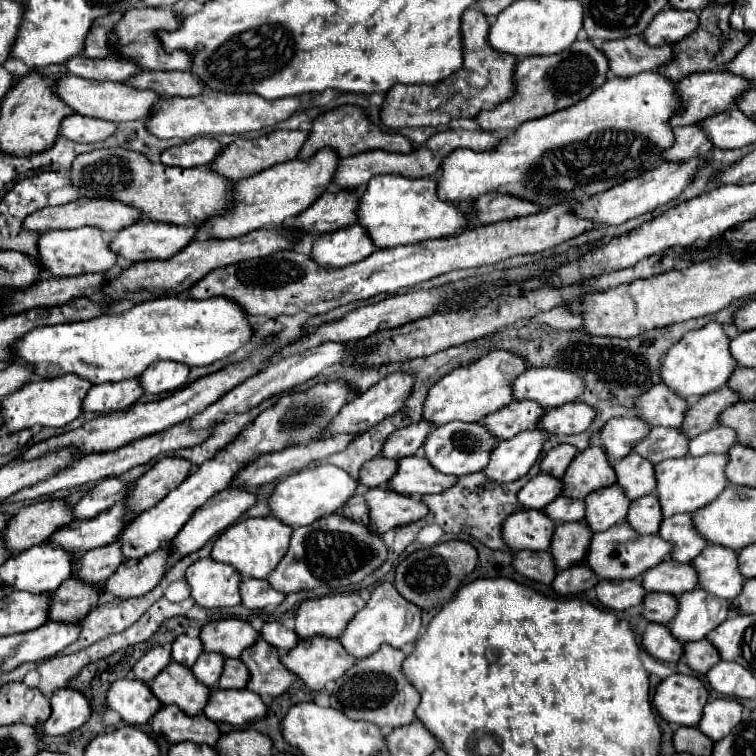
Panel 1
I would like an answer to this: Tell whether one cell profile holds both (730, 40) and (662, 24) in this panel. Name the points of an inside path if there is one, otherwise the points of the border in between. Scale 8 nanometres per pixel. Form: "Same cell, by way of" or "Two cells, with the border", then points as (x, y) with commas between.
Two cells, with the border (672, 46), (675, 43), (681, 41), (681, 39), (687, 37), (689, 33), (693, 33), (693, 31), (697, 29), (699, 24), (698, 12)

